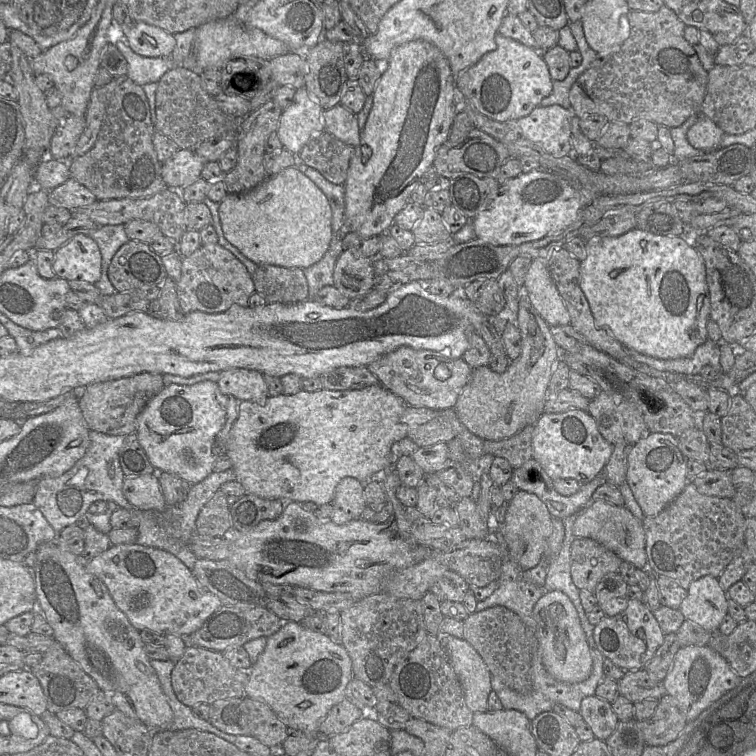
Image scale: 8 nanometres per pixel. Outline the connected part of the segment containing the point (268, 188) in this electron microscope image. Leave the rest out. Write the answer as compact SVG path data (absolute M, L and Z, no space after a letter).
M288 167L268 176L254 189L227 194L219 202L219 218L225 238L257 265L306 269L319 262L332 238L332 210L325 194L297 167Z

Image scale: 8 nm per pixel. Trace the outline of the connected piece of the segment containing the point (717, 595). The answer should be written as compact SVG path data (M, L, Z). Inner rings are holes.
M704 576L689 585L687 596L679 611L686 620L711 633L718 633L718 628L727 615L728 600L726 591L721 588L718 579Z

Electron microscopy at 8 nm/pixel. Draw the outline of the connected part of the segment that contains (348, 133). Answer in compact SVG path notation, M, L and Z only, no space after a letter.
M342 105L324 110L322 114L324 132L328 132L342 142L357 147L360 143L361 130L358 126L357 114Z

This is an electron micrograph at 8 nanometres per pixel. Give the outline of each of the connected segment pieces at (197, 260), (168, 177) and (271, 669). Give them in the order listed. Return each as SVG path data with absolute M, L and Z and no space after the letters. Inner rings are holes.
M218 243L202 245L195 252L181 259L181 276L177 282L177 296L184 314L201 311L209 314L222 313L233 305L247 306L249 297L255 293L252 275L233 253Z
M178 149L168 160L162 163L162 178L167 189L181 189L200 178L206 162L193 149Z
M283 621L281 628L267 638L263 652L257 661L252 664L251 675L245 686L245 696L267 704L287 727L299 729L311 737L318 737L321 721L326 717L331 708L345 697L346 687L353 678L351 658L341 643L336 643L328 635L310 630L298 622Z

